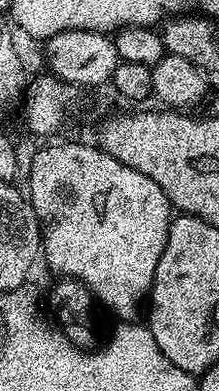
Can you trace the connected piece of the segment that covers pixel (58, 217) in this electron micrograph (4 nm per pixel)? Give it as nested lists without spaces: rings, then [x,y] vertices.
[[[66,142],[63,146],[35,149],[28,179],[28,201],[42,227],[41,257],[64,278],[79,278],[115,314],[118,320],[134,320],[138,315],[138,301],[145,299],[154,285],[156,264],[164,252],[166,237],[172,221],[172,207],[168,196],[144,172],[120,164],[97,145]]]

